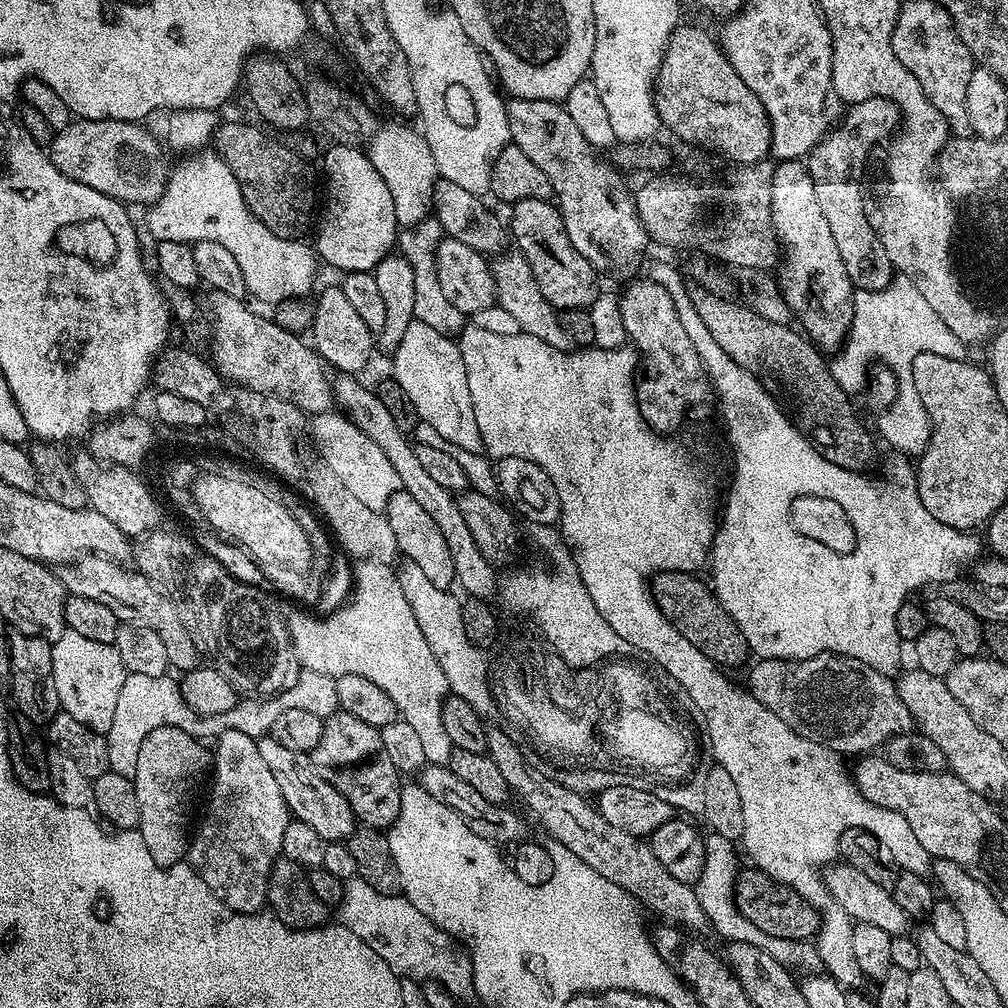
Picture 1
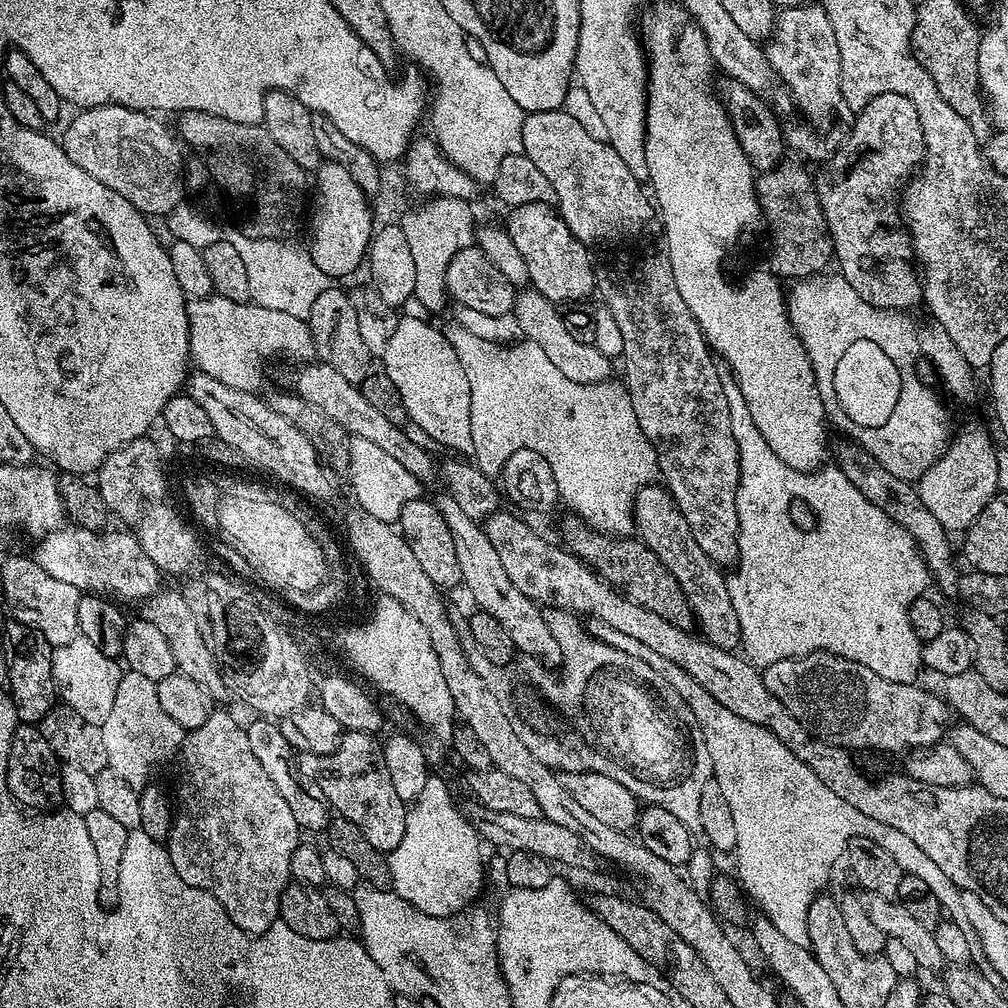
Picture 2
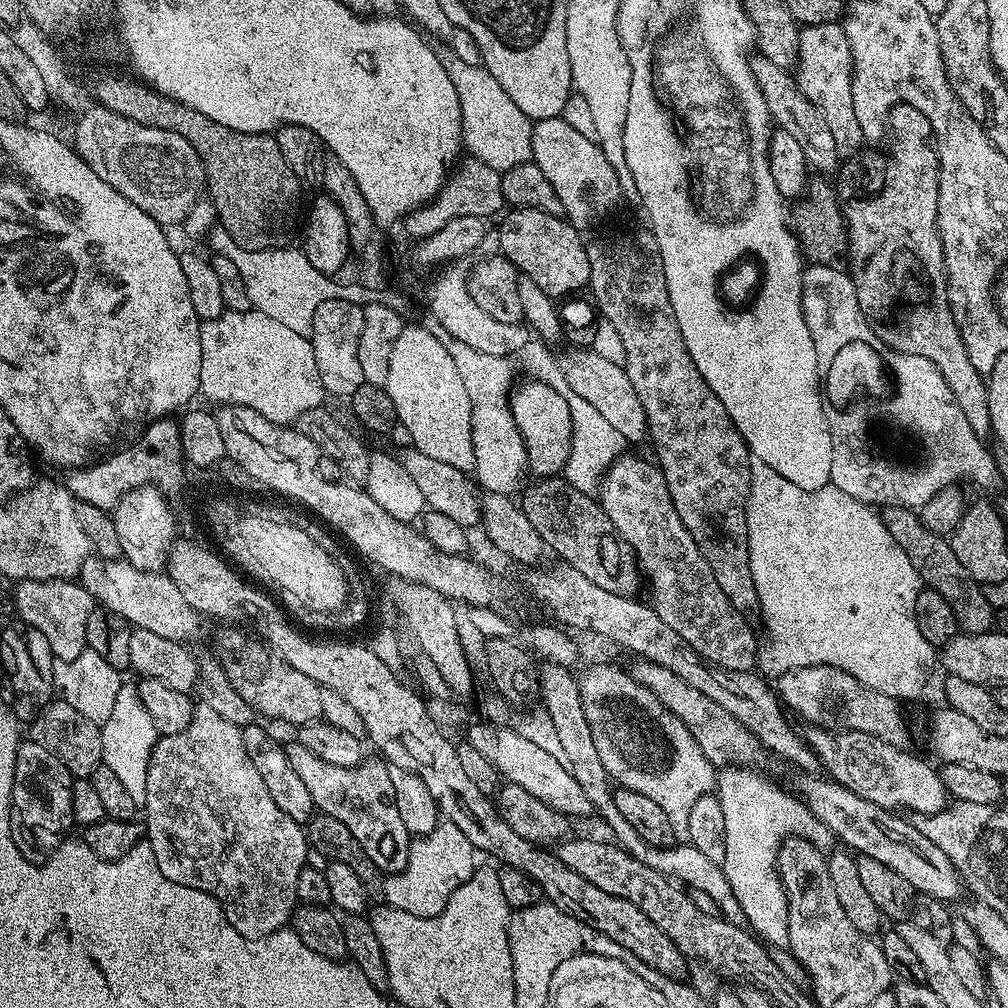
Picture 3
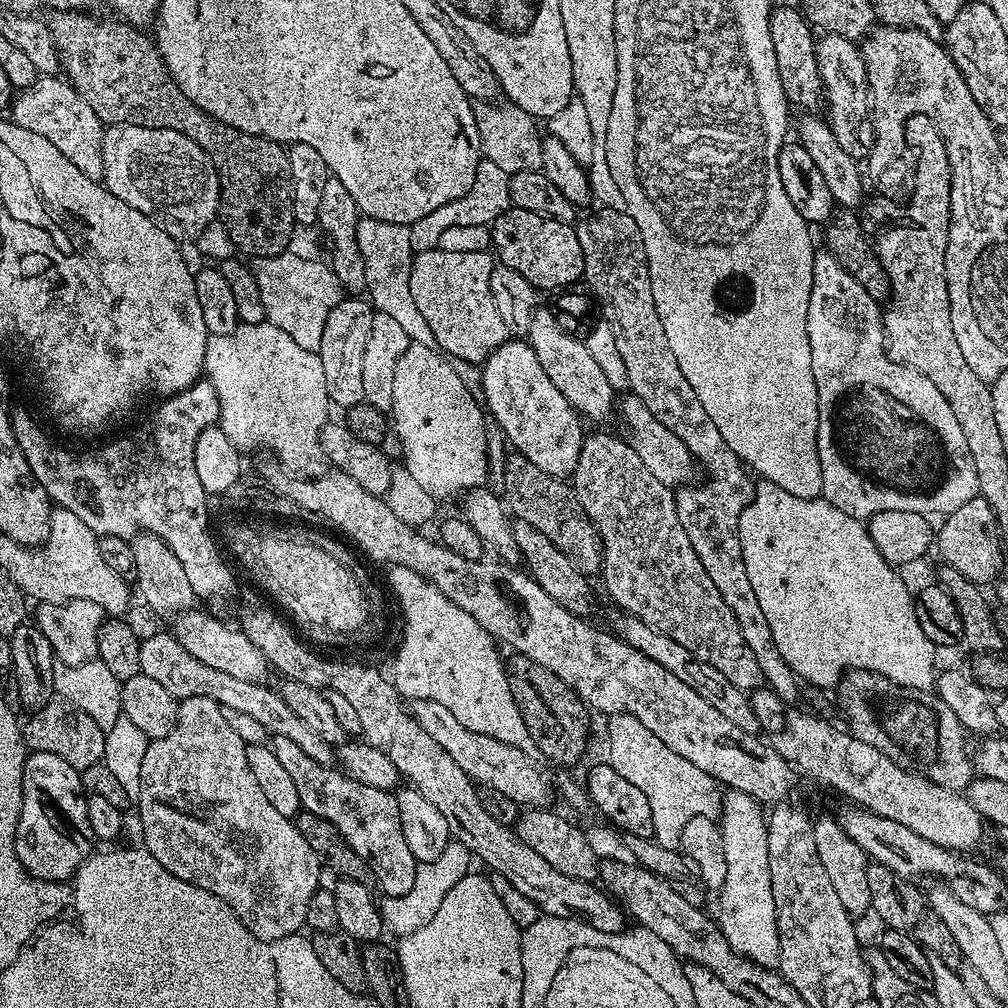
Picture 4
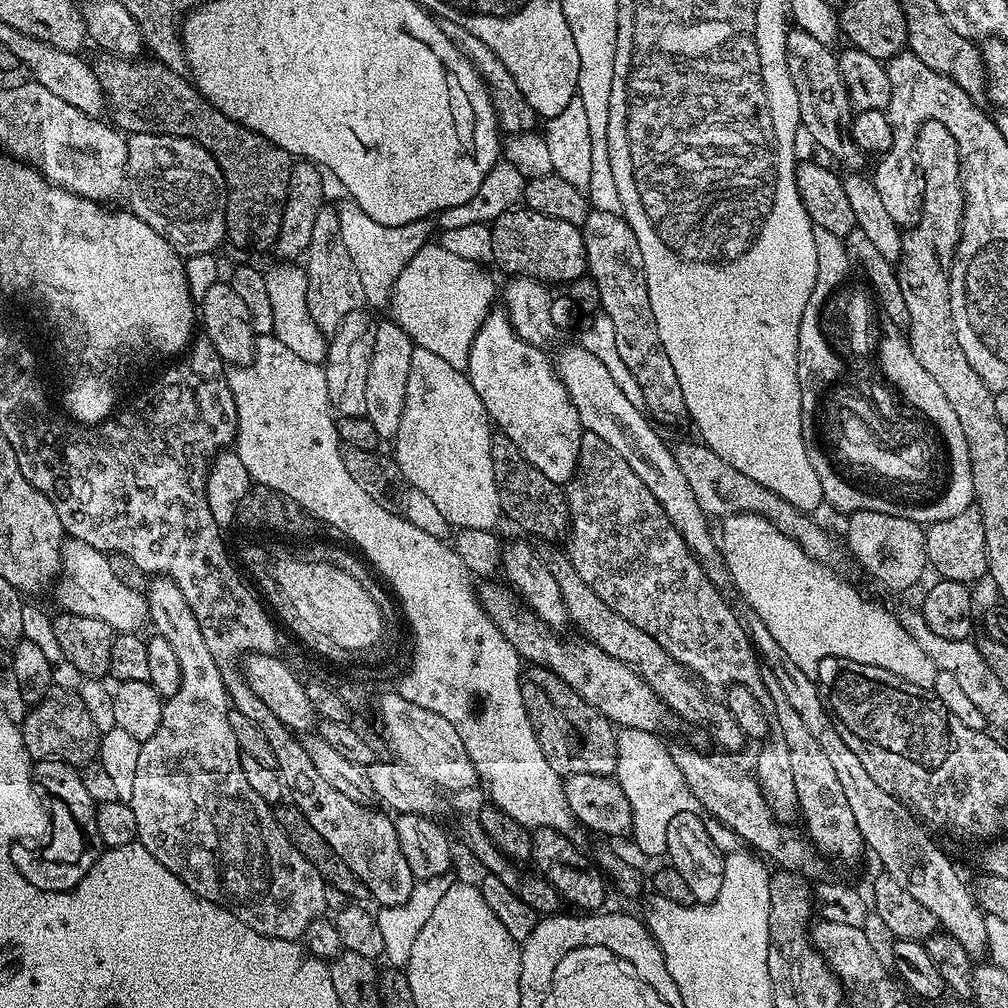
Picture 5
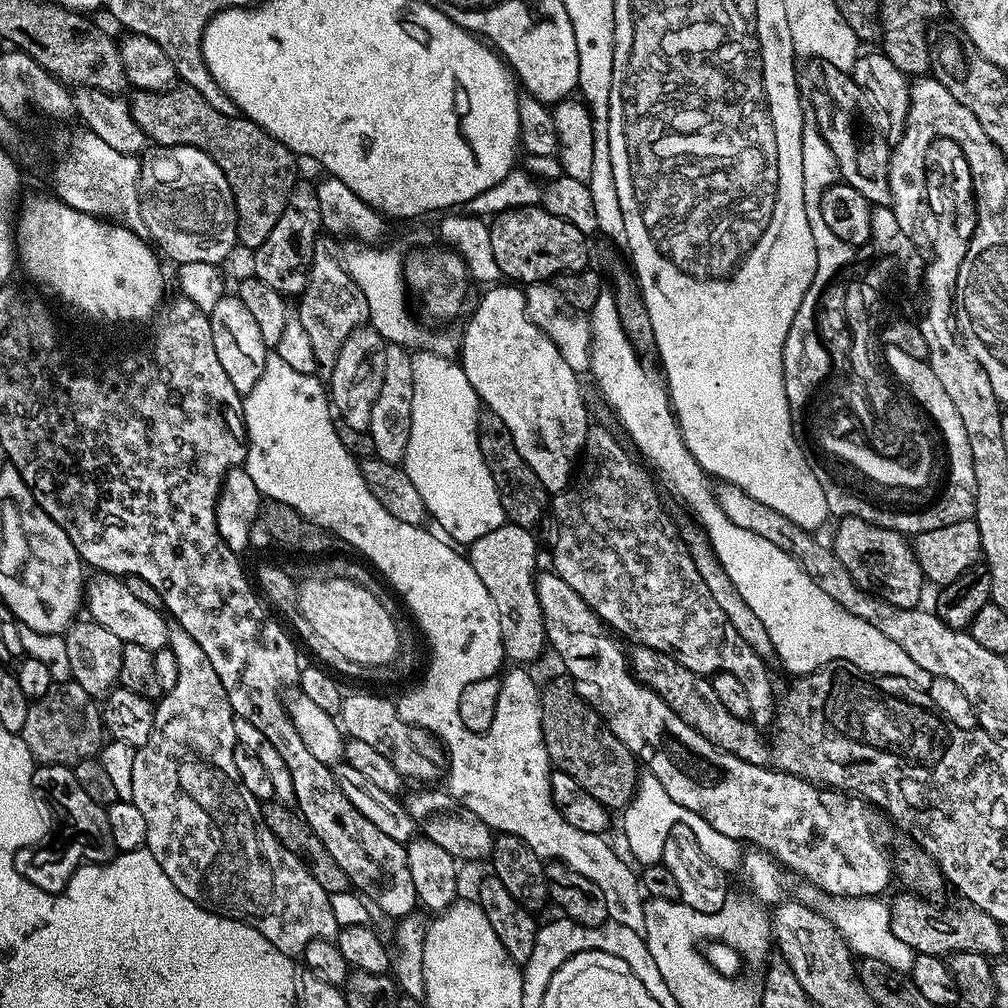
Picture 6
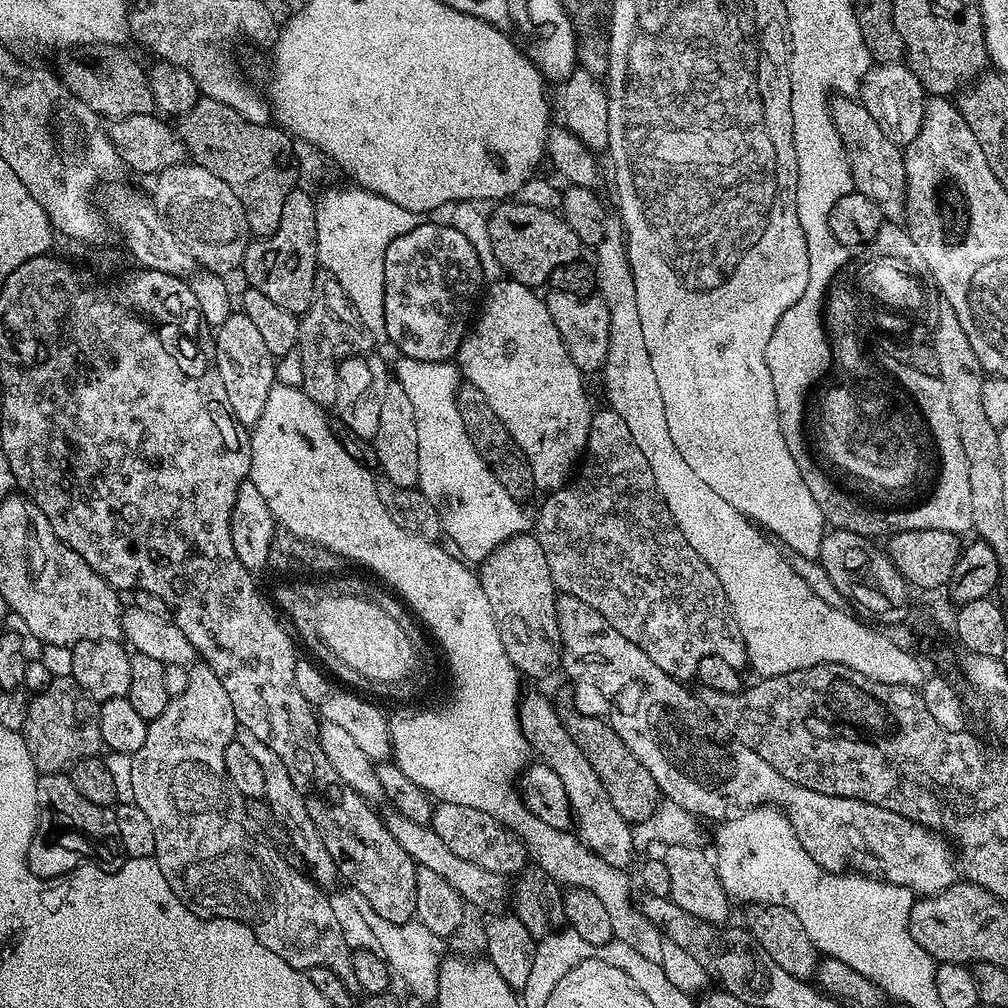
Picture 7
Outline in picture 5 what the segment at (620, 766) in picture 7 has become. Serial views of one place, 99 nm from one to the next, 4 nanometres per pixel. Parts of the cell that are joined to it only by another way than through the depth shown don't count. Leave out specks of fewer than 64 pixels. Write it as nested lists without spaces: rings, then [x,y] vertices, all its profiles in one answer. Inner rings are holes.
[[[528,666],[521,671],[522,702],[530,718],[530,726],[546,754],[553,770],[561,776],[598,774],[612,776],[616,771],[616,733],[612,721],[607,720],[586,698],[582,698],[558,674],[549,668]]]

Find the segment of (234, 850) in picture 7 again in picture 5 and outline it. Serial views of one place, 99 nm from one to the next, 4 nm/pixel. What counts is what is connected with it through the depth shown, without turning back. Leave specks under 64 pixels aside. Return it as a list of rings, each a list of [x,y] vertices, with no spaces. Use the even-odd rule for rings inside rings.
[[[156,576],[148,581],[146,599],[151,627],[156,627],[155,635],[166,638],[178,657],[180,685],[173,696],[164,700],[158,730],[141,743],[130,803],[137,823],[139,847],[145,848],[164,871],[177,876],[195,896],[222,906],[246,928],[277,942],[299,941],[306,926],[321,919],[328,908],[322,874],[286,838],[276,821],[273,805],[258,798],[250,782],[246,782],[238,738],[230,730],[228,691],[222,682],[220,667],[214,662],[214,654],[210,654],[206,638],[202,638],[198,618],[194,618],[190,604],[182,598],[182,590],[178,590],[169,576]]]

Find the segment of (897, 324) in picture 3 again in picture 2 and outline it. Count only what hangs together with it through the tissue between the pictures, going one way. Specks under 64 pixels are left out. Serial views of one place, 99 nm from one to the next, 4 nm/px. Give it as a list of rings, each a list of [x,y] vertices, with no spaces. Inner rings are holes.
[[[878,94],[878,98],[874,98],[871,100],[866,107],[863,108],[862,111],[855,113],[854,119],[851,121],[850,127],[846,133],[846,135],[841,139],[840,147],[836,149],[835,152],[829,155],[828,159],[823,161],[819,165],[820,173],[817,171],[815,173],[814,179],[816,181],[816,193],[818,194],[818,202],[822,206],[822,214],[828,220],[828,234],[832,238],[832,250],[834,253],[835,263],[838,265],[840,263],[840,268],[838,268],[839,275],[844,276],[846,278],[846,282],[850,282],[850,286],[854,286],[854,290],[858,290],[858,294],[860,297],[866,302],[870,302],[876,308],[882,308],[885,310],[912,310],[908,308],[912,308],[917,303],[918,305],[921,303],[922,297],[924,295],[924,286],[921,280],[921,277],[918,275],[917,265],[914,263],[914,253],[912,251],[912,237],[907,229],[907,227],[902,226],[902,208],[898,203],[898,192],[895,192],[895,188],[897,190],[903,189],[905,187],[906,181],[923,165],[924,163],[924,139],[922,138],[922,122],[918,122],[918,110],[914,110],[914,102],[910,102],[910,98],[906,98],[902,94]]]

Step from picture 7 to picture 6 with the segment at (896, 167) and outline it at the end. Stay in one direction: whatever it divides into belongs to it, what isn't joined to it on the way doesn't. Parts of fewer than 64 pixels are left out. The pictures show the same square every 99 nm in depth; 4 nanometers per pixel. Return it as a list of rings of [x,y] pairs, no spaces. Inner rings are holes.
[[[812,58],[805,64],[808,65],[805,68],[803,65],[802,68],[802,84],[806,89],[810,116],[820,128],[822,138],[826,138],[830,150],[834,150],[834,158],[838,158],[840,180],[854,186],[854,190],[858,190],[858,194],[862,194],[862,198],[866,198],[873,206],[891,205],[892,191],[890,190],[890,174],[888,173],[888,163],[892,157],[890,144],[884,141],[884,136],[880,132],[876,132],[872,136],[871,126],[864,121],[864,99],[866,99],[864,89],[853,82],[851,75],[841,65],[831,60]]]

